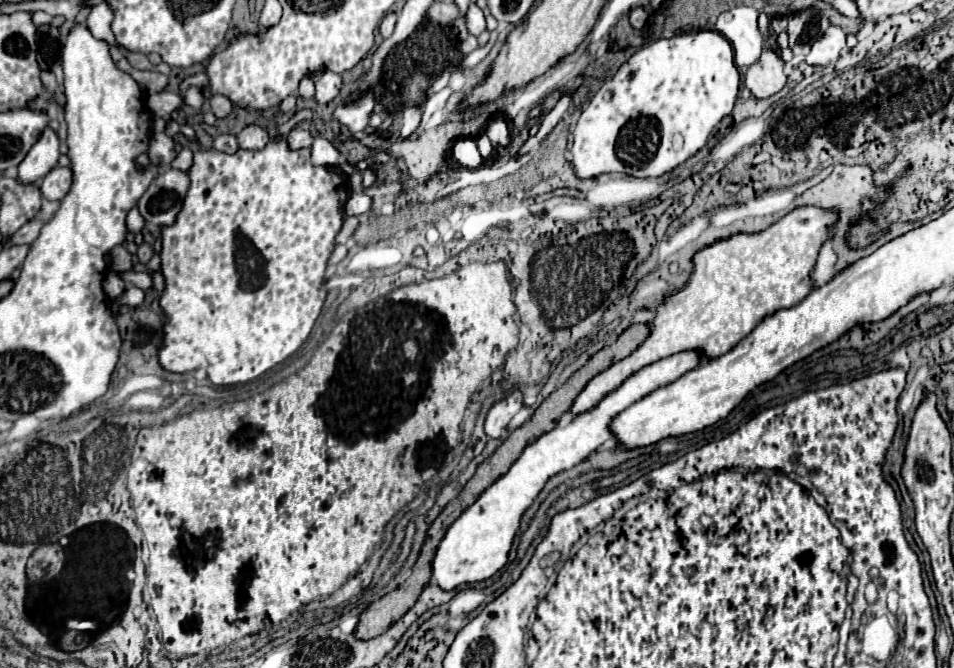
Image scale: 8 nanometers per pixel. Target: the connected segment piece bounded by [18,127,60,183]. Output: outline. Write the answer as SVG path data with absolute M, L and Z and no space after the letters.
M46 127L42 137L36 141L36 145L30 149L26 159L18 167L18 179L22 183L34 183L42 179L52 167L58 165L58 157L60 157L58 133Z

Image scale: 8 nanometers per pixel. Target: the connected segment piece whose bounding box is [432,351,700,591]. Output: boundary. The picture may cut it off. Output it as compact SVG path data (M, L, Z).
M682 351L666 359L660 359L640 369L638 373L630 375L614 393L610 393L610 397L604 397L594 409L590 409L590 413L582 413L582 417L574 417L568 425L556 427L550 433L544 433L532 445L528 445L522 451L522 455L514 461L514 465L508 469L508 473L498 477L476 499L476 503L470 505L446 531L444 539L438 545L434 565L432 565L432 577L436 579L440 589L450 591L450 589L456 589L458 585L484 581L494 573L498 573L506 565L508 551L518 531L522 513L532 505L536 495L542 491L544 483L556 473L572 469L574 465L582 463L588 453L596 451L606 439L610 439L612 433L608 425L620 411L644 399L652 391L676 381L696 365L700 365L700 355L694 351Z

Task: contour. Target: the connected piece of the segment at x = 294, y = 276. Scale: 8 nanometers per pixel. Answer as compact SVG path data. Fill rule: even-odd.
M278 139L278 141L270 141L264 149L260 151L244 151L238 149L236 153L228 155L228 153L220 153L216 149L200 149L194 153L194 163L188 169L188 177L190 177L190 189L186 193L184 205L180 209L180 213L176 215L176 221L168 227L160 227L162 233L162 251L160 251L160 259L162 259L162 275L166 281L166 287L160 295L160 309L166 315L166 323L162 327L162 343L158 349L158 361L166 371L172 373L192 373L196 369L206 369L208 379L214 385L238 385L238 383L246 383L252 381L256 377L260 377L264 371L272 369L274 365L278 365L280 361L284 361L286 357L290 357L292 353L296 353L302 343L308 339L320 311L322 305L326 301L326 267L328 267L328 259L334 251L334 239L342 229L344 223L344 205L348 201L348 195L352 191L352 185L348 187L348 177L336 167L322 167L322 165L312 165L310 163L310 147L306 149L290 149L286 139Z

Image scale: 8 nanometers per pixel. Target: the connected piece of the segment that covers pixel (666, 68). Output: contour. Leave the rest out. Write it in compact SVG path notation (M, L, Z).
M700 29L700 31L682 31L670 39L656 39L644 47L640 47L620 69L618 73L606 81L598 93L590 99L590 103L584 107L574 131L572 131L572 167L576 171L576 175L580 179L590 179L590 177L596 177L596 175L602 175L602 173L626 173L626 175L632 175L632 177L660 177L664 173L668 173L670 169L678 167L680 163L684 163L688 157L692 157L698 149L702 149L708 141L708 135L712 133L712 129L722 121L722 117L726 117L734 103L736 103L736 95L738 95L738 85L740 85L740 73L738 73L738 67L736 67L736 61L734 61L734 49L730 45L730 41L720 35L718 31L708 31L708 29Z

